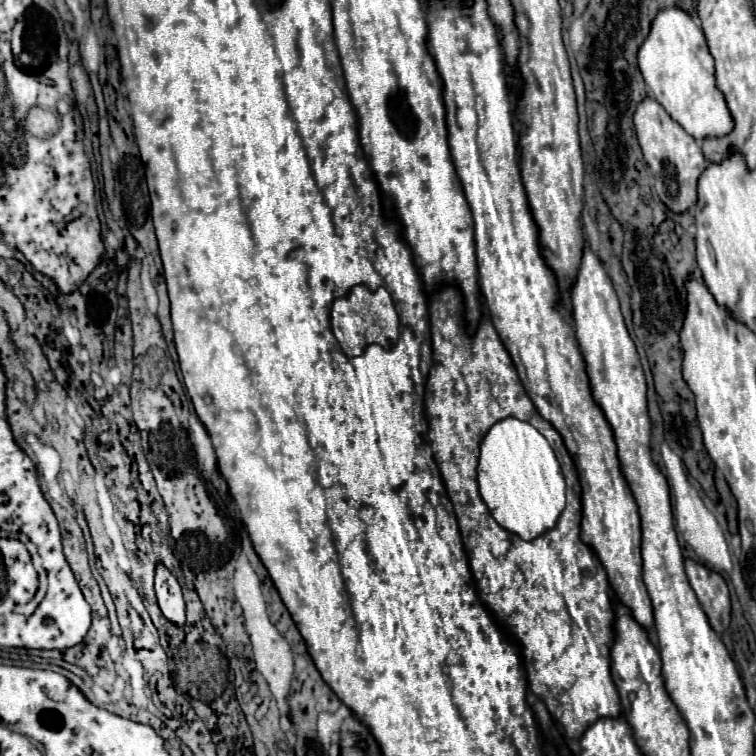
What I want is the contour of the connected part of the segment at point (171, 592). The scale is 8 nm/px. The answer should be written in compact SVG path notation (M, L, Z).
M162 564L156 568L156 598L162 614L176 626L186 624L186 614L184 614L184 598L178 580L162 568Z

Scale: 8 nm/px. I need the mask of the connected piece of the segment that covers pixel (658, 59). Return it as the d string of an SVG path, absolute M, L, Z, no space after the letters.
M664 8L654 18L650 36L640 46L638 66L656 102L696 140L722 138L732 132L734 120L724 94L716 86L714 58L702 28L680 8Z

